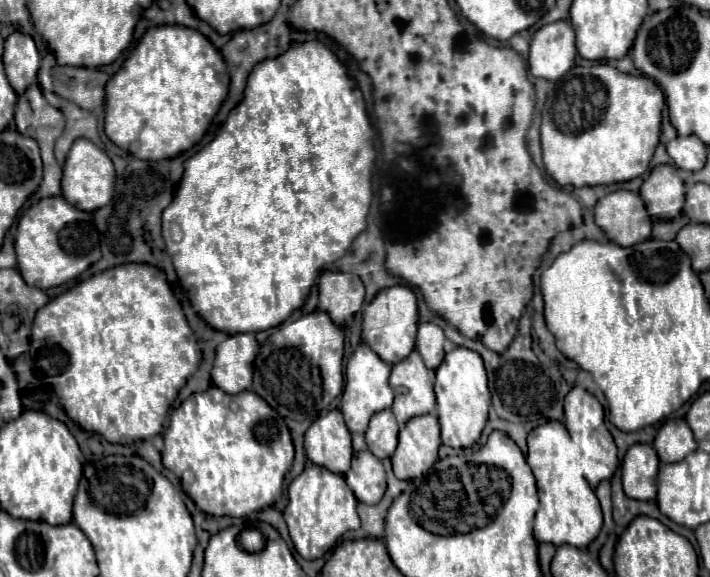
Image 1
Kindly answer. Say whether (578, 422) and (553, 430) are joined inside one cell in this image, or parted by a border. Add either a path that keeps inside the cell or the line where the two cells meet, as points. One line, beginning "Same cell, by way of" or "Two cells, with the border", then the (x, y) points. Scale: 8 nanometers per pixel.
Two cells, with the border (563, 418), (568, 433), (576, 433), (576, 437), (578, 437), (580, 453), (582, 453), (580, 455), (580, 463), (582, 463), (585, 478)

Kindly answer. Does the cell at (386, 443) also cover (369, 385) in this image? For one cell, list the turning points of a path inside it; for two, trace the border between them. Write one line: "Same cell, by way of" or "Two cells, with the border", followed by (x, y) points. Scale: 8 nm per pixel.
Two cells, with the border (365, 434), (365, 432), (368, 430), (370, 419), (376, 413), (384, 411), (384, 409), (391, 409)

